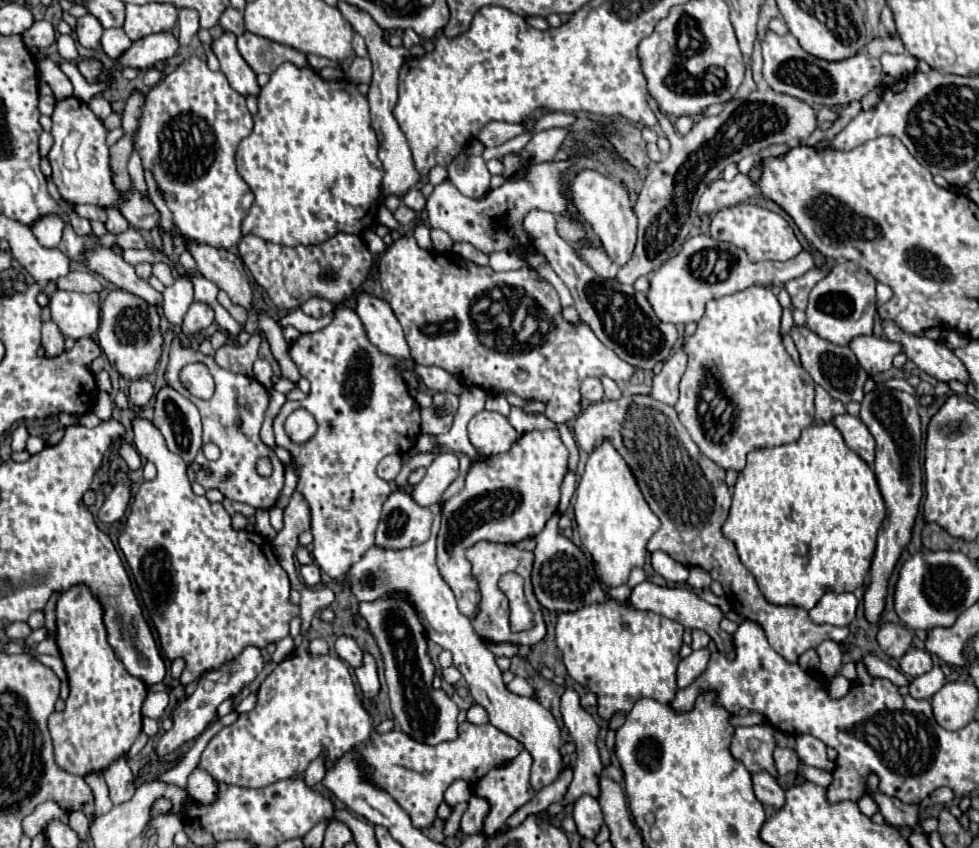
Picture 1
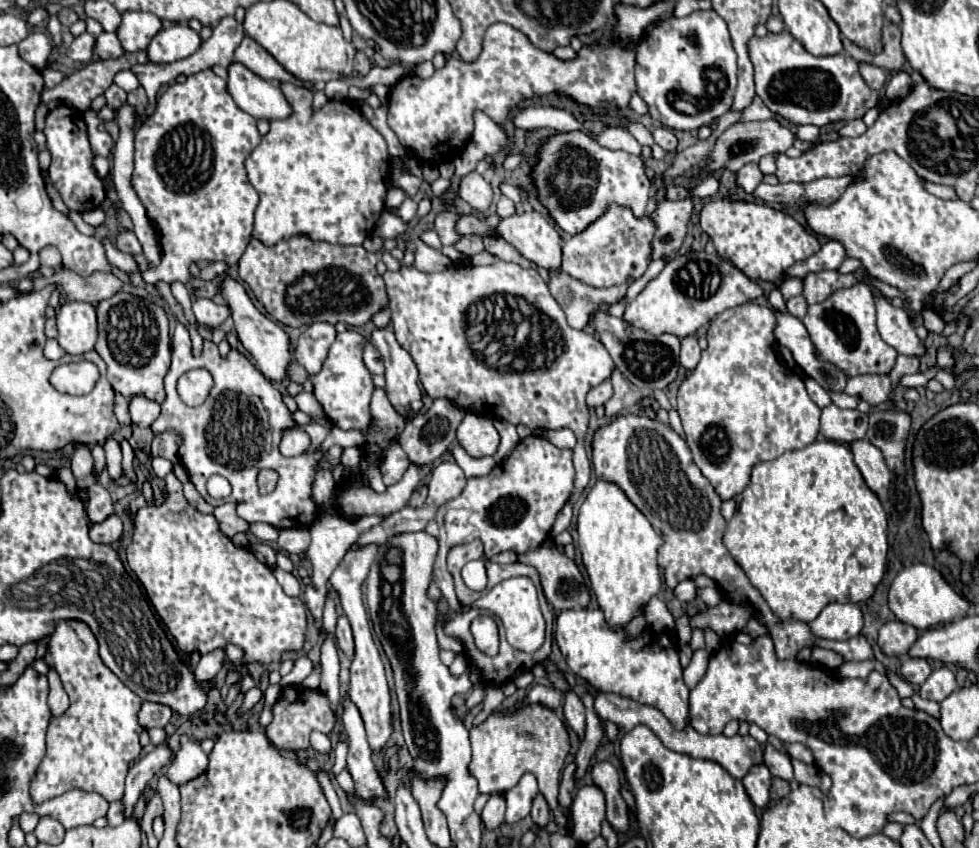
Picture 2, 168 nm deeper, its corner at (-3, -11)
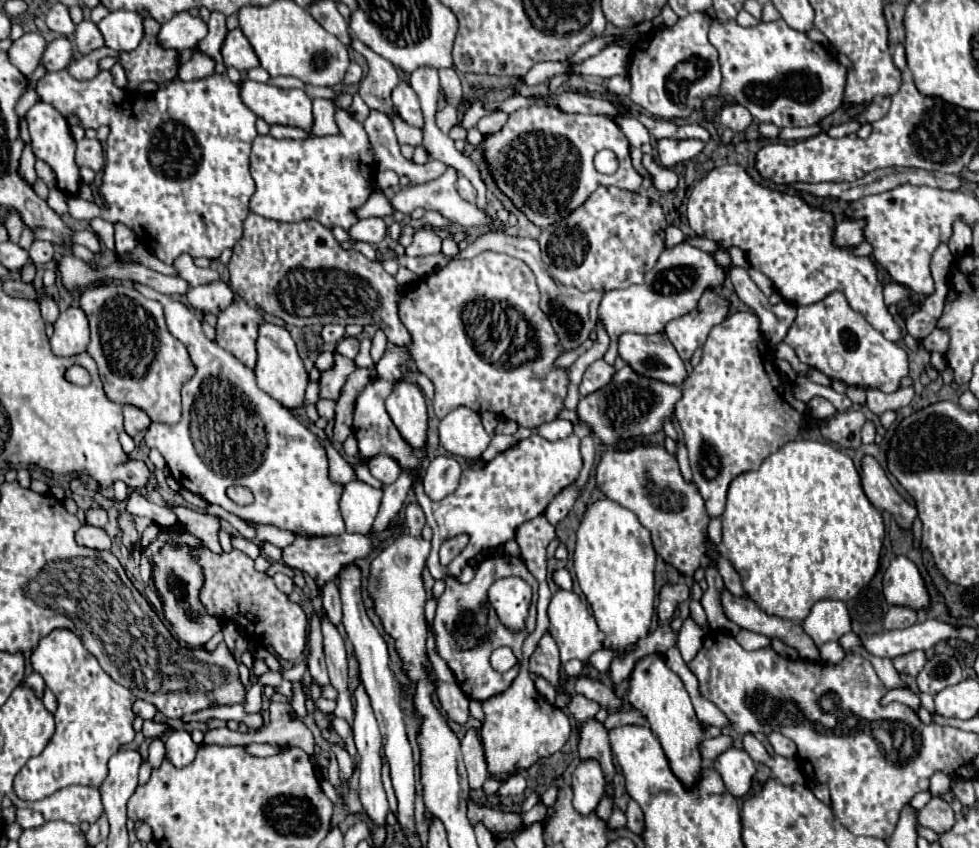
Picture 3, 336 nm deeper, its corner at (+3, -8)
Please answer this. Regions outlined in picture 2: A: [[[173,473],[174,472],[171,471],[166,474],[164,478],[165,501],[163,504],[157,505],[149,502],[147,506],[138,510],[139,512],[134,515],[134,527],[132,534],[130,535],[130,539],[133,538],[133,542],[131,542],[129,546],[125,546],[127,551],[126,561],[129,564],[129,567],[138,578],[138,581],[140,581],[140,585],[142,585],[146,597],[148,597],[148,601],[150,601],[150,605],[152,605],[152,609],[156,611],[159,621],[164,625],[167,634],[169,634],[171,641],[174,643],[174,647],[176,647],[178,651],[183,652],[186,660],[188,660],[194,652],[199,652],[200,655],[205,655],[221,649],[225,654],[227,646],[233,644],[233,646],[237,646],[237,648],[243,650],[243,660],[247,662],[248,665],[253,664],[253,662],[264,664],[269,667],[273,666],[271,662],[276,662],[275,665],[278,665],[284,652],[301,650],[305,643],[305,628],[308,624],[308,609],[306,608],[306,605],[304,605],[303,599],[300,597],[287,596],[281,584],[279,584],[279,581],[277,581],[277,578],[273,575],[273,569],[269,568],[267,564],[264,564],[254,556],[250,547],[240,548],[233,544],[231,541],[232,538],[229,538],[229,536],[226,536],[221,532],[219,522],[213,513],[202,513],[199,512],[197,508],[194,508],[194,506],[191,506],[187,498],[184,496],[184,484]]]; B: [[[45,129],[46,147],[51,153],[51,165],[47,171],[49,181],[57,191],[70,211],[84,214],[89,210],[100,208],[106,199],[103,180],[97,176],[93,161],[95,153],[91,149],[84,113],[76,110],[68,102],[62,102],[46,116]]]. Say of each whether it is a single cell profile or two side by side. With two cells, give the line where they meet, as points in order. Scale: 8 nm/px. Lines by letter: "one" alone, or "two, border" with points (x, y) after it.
A: one
B: one

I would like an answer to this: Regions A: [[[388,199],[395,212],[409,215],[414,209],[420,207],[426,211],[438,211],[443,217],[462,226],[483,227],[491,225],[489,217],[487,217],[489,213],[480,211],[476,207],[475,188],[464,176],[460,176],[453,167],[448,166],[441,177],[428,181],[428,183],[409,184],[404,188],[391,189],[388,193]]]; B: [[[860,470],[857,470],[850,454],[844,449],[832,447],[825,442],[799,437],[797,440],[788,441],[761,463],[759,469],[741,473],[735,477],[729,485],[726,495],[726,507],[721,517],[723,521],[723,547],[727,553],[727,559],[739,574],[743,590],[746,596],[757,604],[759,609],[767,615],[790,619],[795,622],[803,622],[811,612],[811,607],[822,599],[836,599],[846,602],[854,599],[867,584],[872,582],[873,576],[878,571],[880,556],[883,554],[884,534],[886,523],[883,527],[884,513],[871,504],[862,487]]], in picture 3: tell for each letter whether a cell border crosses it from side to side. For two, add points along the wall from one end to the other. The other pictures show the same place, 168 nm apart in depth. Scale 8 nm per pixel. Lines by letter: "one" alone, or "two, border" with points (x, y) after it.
A: two, border (459, 175), (455, 182), (456, 191), (462, 198), (475, 204)
B: one

